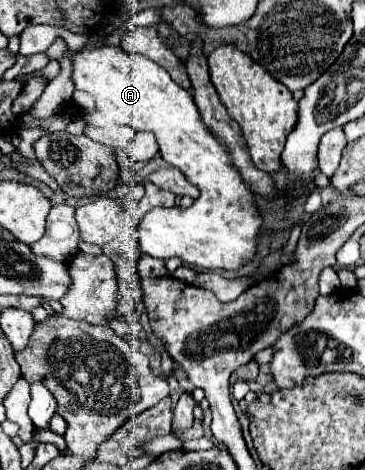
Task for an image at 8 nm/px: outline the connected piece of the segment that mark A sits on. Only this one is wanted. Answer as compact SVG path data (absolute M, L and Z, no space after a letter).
M120 45L82 47L78 51L68 51L66 57L72 61L72 81L76 89L90 93L96 99L98 111L110 113L118 123L124 123L134 131L152 131L160 145L160 157L166 163L178 167L191 183L200 185L200 197L192 203L192 207L154 207L144 215L140 223L142 251L158 259L178 257L184 263L202 269L238 269L244 261L248 261L256 253L256 233L262 219L258 217L252 191L242 183L238 171L230 165L226 149L216 139L212 139L210 131L202 123L192 93L176 85L168 71L152 59L128 53Z

